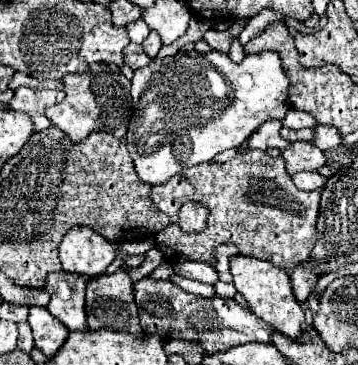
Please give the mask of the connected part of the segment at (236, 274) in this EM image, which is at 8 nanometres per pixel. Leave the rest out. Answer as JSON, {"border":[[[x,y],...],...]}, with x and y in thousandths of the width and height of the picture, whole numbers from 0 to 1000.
{"border":[[[651,699],[645,704],[645,748],[651,748],[656,786],[690,819],[701,858],[712,858],[740,885],[763,890],[763,901],[774,901],[785,918],[796,918],[807,929],[841,923],[841,912],[846,912],[841,890],[852,879],[852,852],[841,847],[841,836],[818,814],[807,748],[796,737],[785,737],[751,715],[718,710],[718,704]]]}

